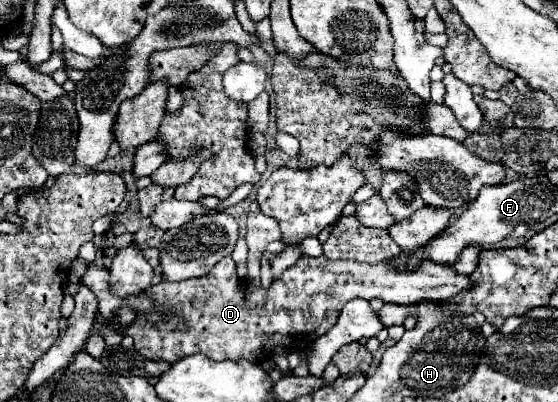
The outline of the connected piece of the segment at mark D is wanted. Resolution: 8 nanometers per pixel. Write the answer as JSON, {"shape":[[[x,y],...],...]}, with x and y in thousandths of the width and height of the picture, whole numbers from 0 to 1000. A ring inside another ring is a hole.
{"shape":[[[414,637],[400,642],[371,687],[357,697],[328,697],[328,701],[285,701],[249,736],[217,746],[199,731],[195,701],[181,697],[181,687],[195,687],[195,667],[188,662],[156,662],[145,701],[163,716],[177,741],[177,781],[199,796],[206,766],[213,756],[242,761],[253,786],[263,791],[271,756],[306,756],[314,771],[299,801],[285,801],[274,811],[246,806],[242,816],[228,816],[217,831],[228,831],[242,846],[242,871],[271,896],[317,900],[339,881],[360,876],[382,896],[450,896],[468,900],[489,871],[489,861],[507,861],[514,871],[550,871],[557,856],[579,836],[604,796],[611,766],[633,746],[668,746],[679,741],[694,756],[751,756],[751,751],[794,751],[808,736],[841,721],[848,706],[837,687],[819,682],[808,662],[787,657],[758,657],[751,677],[701,677],[701,667],[686,667],[679,657],[654,657],[640,647],[604,647],[593,652],[582,637],[554,642],[539,637],[522,672],[511,677],[507,692],[493,697],[478,721],[453,716],[443,701],[428,701],[425,667]],[[357,766],[360,791],[353,801],[335,801],[335,781]]]}

